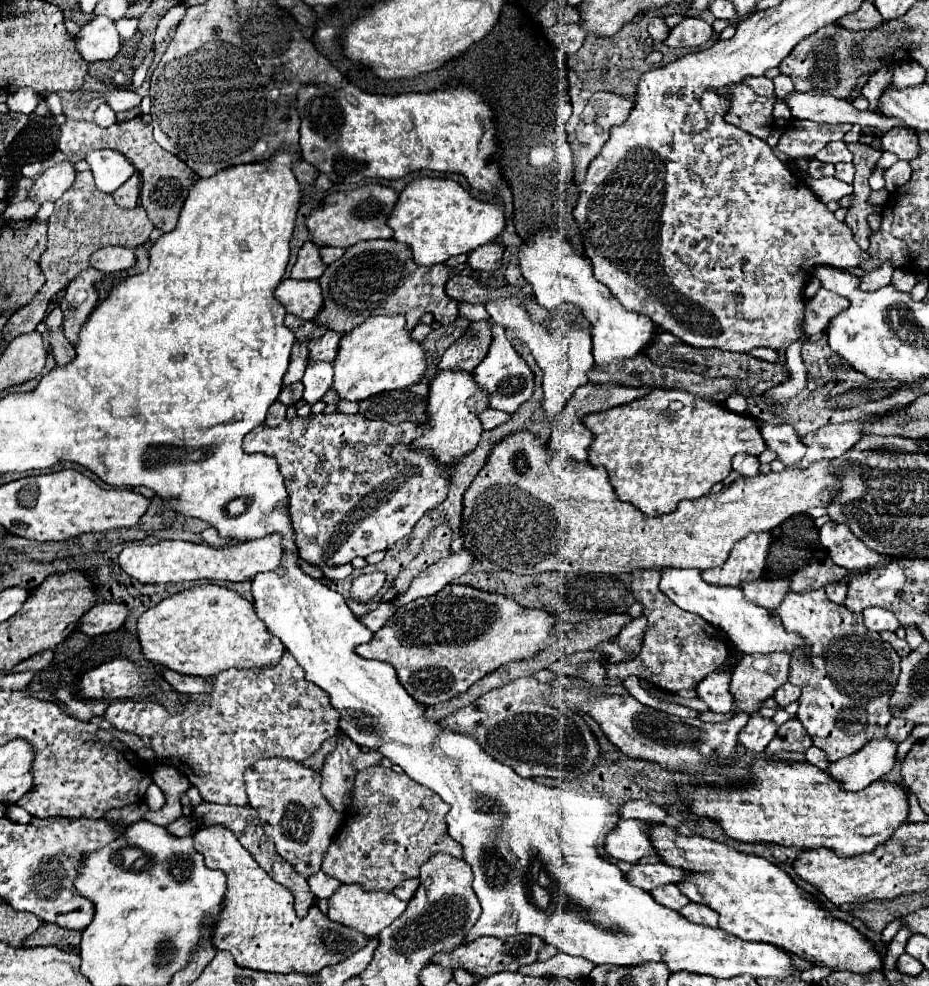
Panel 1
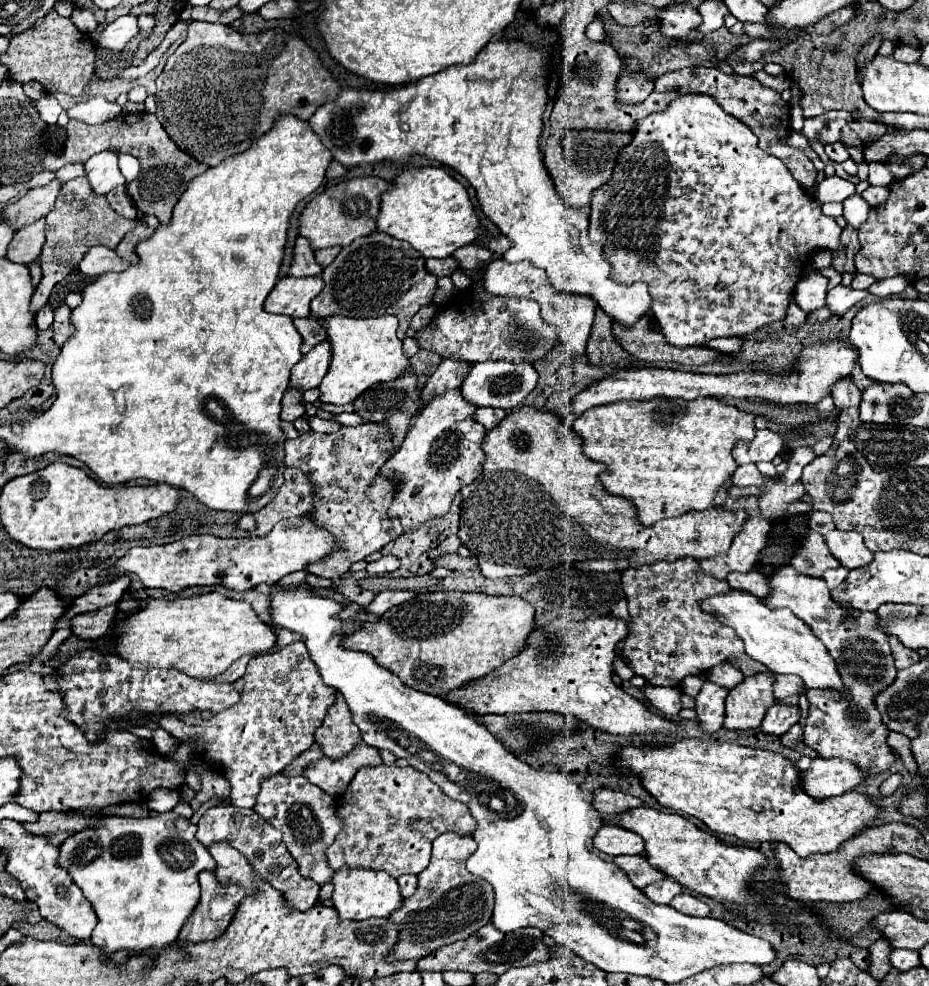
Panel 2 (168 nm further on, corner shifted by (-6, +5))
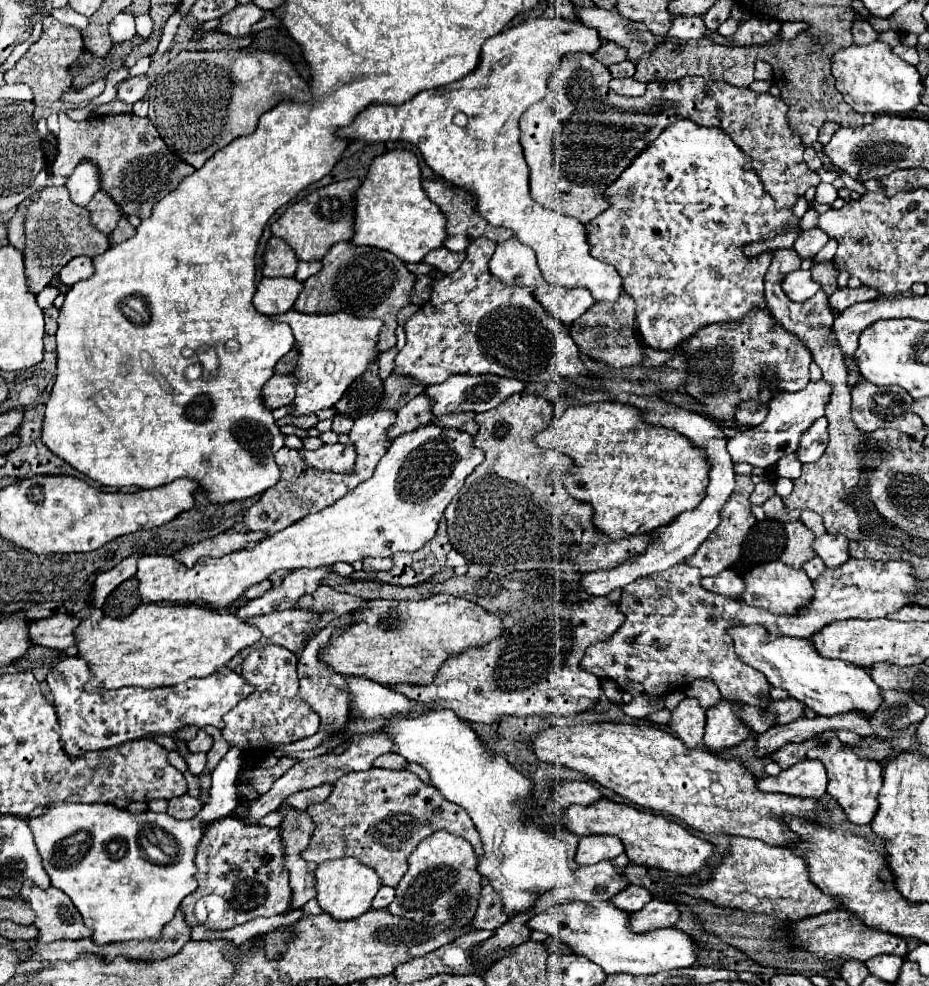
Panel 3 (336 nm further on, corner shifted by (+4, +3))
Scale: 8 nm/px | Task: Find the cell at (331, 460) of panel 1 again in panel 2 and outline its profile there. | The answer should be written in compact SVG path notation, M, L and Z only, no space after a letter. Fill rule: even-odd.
M360 423L356 427L342 425L336 433L306 431L284 441L286 467L300 469L312 483L314 501L310 517L318 527L336 537L334 551L318 563L308 565L310 573L336 581L350 571L352 563L380 551L404 533L400 519L388 517L388 507L396 495L396 481L394 477L386 479L380 475L380 467L390 459L392 447L390 429L382 423ZM378 475L380 485L374 485Z

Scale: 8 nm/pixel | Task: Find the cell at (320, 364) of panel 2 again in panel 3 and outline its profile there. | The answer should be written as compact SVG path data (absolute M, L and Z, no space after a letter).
M274 375L270 377L262 387L262 403L268 409L286 407L292 403L296 393L296 381L294 375Z

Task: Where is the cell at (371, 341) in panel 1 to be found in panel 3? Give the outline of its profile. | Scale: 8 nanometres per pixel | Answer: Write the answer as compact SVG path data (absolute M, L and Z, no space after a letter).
M290 309L288 313L270 315L270 319L288 323L298 345L298 365L294 369L296 397L292 401L292 415L310 415L314 411L334 407L348 389L350 381L360 377L378 353L374 345L378 341L382 321L372 317L356 317L348 313L306 315Z

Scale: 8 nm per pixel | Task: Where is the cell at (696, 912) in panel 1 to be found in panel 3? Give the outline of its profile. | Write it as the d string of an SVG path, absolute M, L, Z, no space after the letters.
M650 901L640 911L630 915L630 929L634 933L648 933L660 927L672 927L678 921L680 913L674 903L664 901Z

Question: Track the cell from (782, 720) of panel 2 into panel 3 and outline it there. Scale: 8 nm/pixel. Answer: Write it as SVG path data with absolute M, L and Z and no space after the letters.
M788 697L788 699L780 699L780 701L772 701L770 709L774 709L774 713L778 713L778 725L782 723L792 723L798 717L804 717L804 709L806 705L802 705L802 701Z

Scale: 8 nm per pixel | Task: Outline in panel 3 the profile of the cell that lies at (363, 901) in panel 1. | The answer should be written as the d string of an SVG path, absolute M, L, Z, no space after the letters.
M334 859L334 861L322 861L316 867L316 901L322 907L324 913L330 913L338 921L354 919L362 913L366 913L372 905L374 895L382 887L378 881L378 875L366 867L364 863L356 859Z

